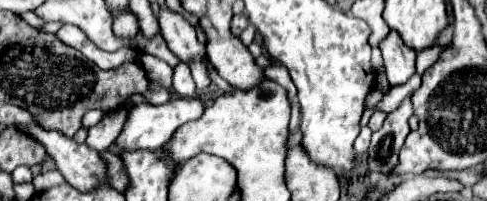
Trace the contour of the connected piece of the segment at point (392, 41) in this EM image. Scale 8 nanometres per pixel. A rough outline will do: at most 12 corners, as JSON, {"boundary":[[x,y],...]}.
{"boundary":[[396,31],[382,39],[384,69],[390,85],[416,73],[416,51]]}

